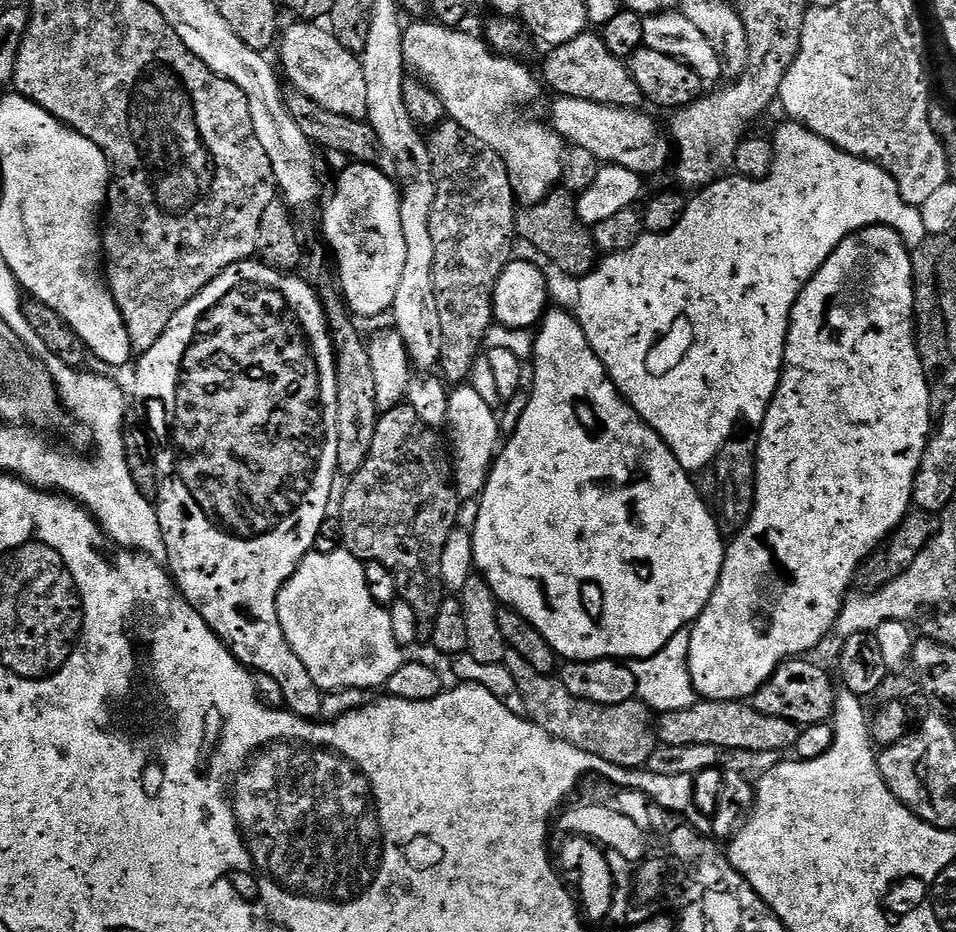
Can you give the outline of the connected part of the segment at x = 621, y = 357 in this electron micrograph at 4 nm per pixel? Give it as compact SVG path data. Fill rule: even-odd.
M786 120L786 123L780 125L775 134L772 134L772 141L775 146L776 165L765 180L747 180L745 176L735 174L713 180L707 188L701 188L698 194L693 195L696 197L688 200L688 209L682 214L682 222L678 222L674 230L642 235L624 252L605 255L592 271L578 280L580 293L576 296L574 316L579 320L580 328L586 334L594 354L608 371L616 389L623 394L633 410L660 435L662 442L670 446L674 458L678 458L678 462L689 474L696 474L699 468L704 468L707 464L709 467L715 461L722 446L737 431L736 423L740 419L753 426L763 424L764 415L768 413L776 387L780 385L780 374L784 370L784 347L794 302L800 297L806 282L810 282L822 262L830 258L830 254L845 238L853 232L861 232L863 228L892 228L911 250L922 246L922 242L929 237L919 207L904 201L902 194L898 194L894 178L885 168L834 147L826 138L814 134L804 124L793 120Z

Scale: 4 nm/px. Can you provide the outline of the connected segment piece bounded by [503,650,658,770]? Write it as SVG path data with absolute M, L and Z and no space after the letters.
M509 651L503 660L504 665L514 674L514 682L518 686L518 694L522 694L522 702L526 702L526 717L542 730L559 740L570 742L606 762L614 762L619 768L631 770L647 765L650 754L658 747L654 712L639 698L633 698L606 706L586 702L582 698L574 698L570 690L555 675L543 676L522 658L522 654Z

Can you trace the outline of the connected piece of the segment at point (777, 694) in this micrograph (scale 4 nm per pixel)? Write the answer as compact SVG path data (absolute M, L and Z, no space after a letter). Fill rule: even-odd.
M793 658L780 664L771 678L757 690L755 696L751 697L752 707L766 713L767 716L786 718L801 726L831 721L836 710L838 695L833 673L831 676L822 665L808 659L812 658Z

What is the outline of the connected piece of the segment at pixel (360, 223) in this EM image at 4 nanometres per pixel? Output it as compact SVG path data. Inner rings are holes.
M355 162L347 166L337 178L336 189L324 208L324 236L330 252L332 247L334 272L347 307L357 317L380 316L383 312L385 315L391 313L394 294L398 294L398 282L406 266L398 188L393 177L383 172L383 167Z

